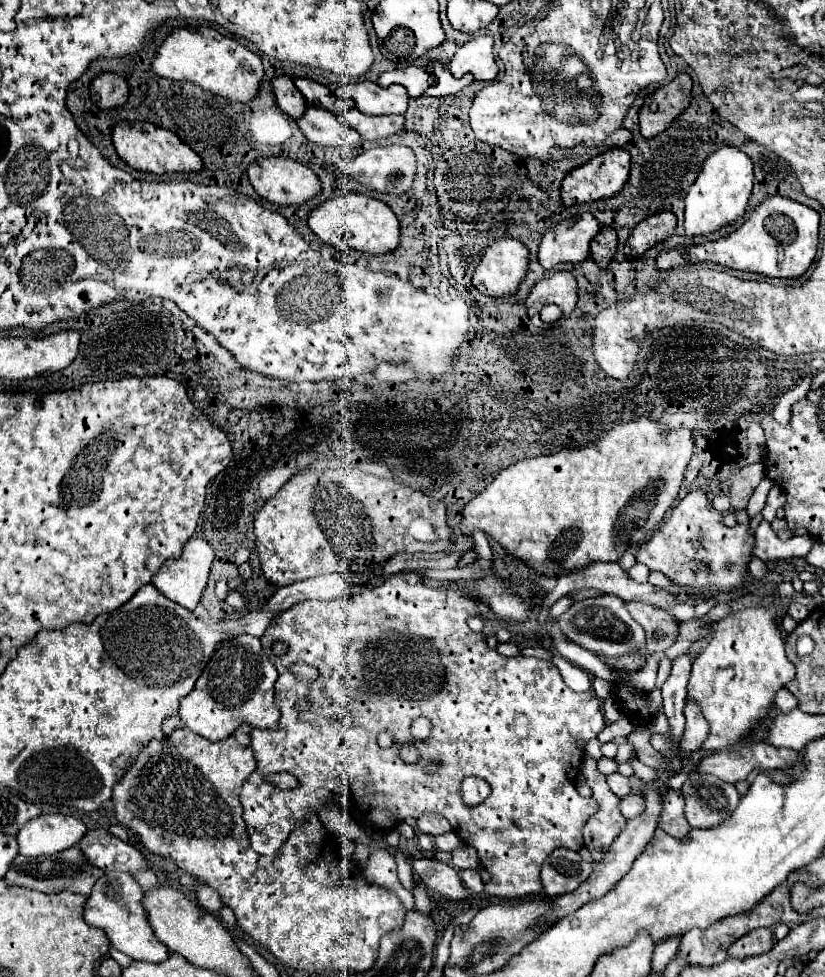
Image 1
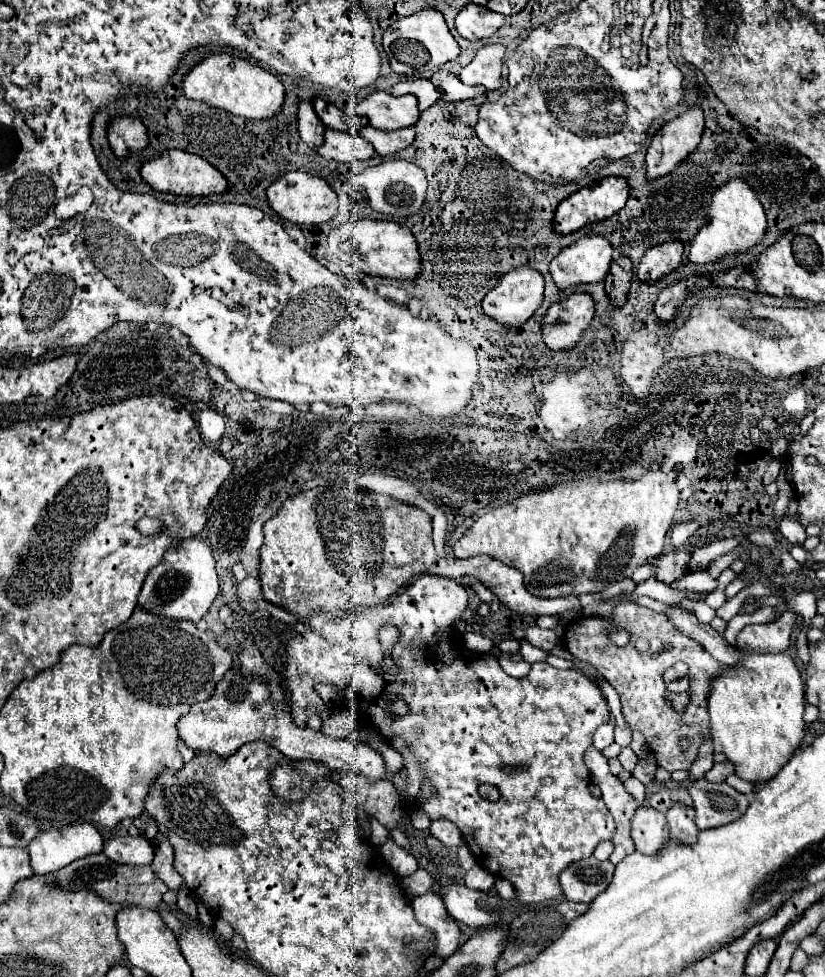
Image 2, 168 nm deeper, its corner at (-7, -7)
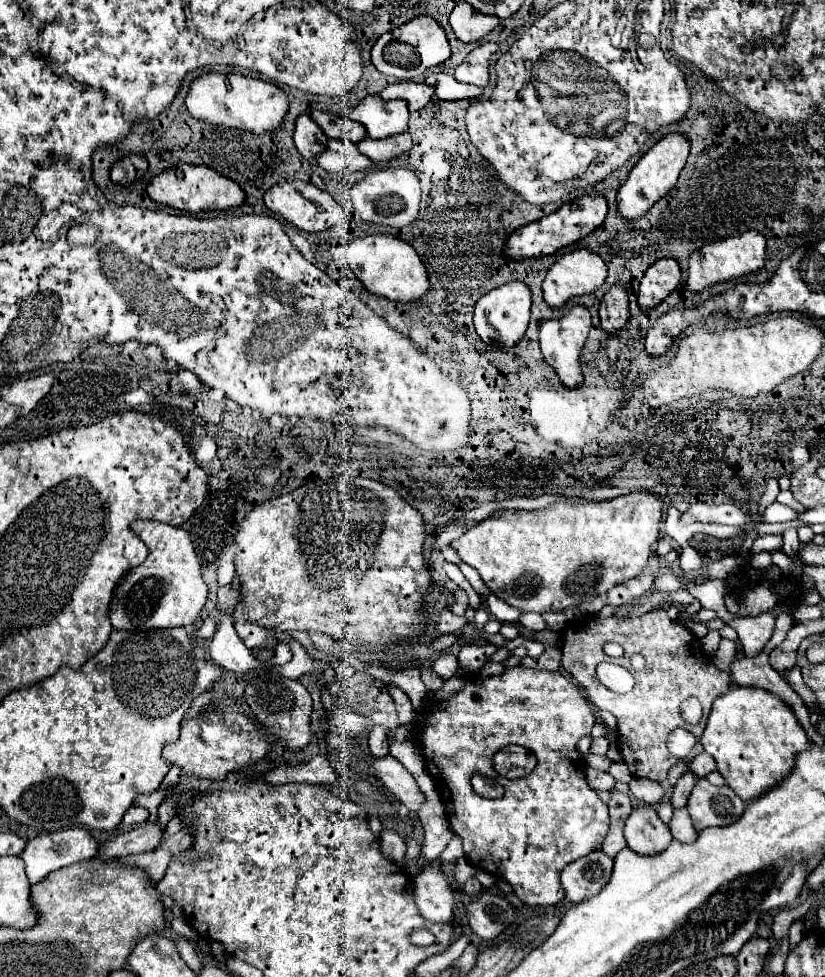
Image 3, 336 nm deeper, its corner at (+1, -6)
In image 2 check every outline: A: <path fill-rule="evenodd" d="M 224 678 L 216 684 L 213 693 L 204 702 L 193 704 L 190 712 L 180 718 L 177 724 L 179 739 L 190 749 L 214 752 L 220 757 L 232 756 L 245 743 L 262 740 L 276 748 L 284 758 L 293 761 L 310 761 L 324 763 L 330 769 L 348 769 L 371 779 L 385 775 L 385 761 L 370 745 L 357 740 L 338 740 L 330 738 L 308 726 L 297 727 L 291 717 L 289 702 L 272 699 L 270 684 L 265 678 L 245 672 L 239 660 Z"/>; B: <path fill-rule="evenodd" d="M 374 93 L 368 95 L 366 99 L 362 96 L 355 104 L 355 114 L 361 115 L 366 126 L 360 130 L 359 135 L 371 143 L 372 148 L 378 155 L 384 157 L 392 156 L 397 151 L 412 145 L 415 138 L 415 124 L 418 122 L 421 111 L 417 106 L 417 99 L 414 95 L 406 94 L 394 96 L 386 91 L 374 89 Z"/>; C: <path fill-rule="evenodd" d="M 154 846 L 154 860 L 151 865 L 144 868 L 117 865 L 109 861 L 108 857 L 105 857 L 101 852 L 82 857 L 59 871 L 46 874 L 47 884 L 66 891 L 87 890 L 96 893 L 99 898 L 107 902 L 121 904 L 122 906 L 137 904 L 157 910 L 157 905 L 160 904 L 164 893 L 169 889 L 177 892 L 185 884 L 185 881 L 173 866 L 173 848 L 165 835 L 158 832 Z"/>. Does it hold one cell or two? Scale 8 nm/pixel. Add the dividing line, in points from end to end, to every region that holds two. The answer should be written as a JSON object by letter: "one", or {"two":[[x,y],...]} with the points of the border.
{"A":"one","B":{"two":[[367,125],[369,124],[381,130],[414,126]]},"C":{"two":[[151,865],[153,872],[169,888]]}}

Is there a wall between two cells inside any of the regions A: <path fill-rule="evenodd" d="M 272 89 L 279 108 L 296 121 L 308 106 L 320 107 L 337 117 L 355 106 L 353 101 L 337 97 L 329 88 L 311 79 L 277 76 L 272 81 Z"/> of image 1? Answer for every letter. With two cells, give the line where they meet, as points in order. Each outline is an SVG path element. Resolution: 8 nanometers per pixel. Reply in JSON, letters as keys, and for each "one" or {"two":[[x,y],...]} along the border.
{"A":{"two":[[294,79],[295,87],[308,105]]}}

